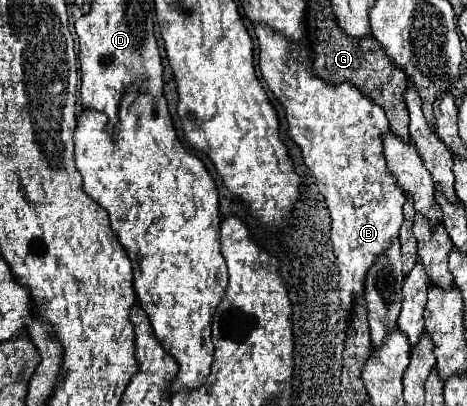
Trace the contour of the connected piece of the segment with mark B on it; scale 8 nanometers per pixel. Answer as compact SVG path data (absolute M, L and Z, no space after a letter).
M255 27L259 39L259 67L263 79L267 81L273 95L281 101L287 113L289 135L301 147L305 165L317 179L317 187L325 197L331 213L331 243L335 247L335 257L339 265L339 293L349 315L353 315L353 303L357 295L363 295L367 271L373 267L377 257L391 247L391 241L399 237L399 227L403 223L403 203L405 193L395 187L393 177L387 171L383 157L383 135L389 131L385 111L377 107L369 97L361 95L353 85L325 85L313 71L313 53L305 45L295 45L287 41L281 33L269 27Z

